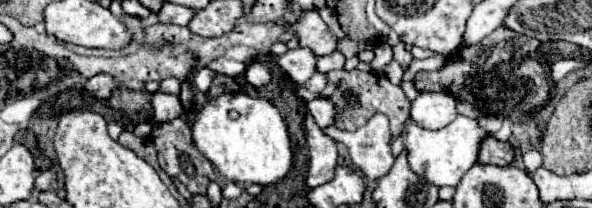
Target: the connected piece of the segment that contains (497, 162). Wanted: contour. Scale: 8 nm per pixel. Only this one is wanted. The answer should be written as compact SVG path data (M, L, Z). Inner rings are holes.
M487 138L483 142L483 150L479 154L479 164L493 164L493 166L509 166L515 160L515 150L509 142L499 142L495 138Z

